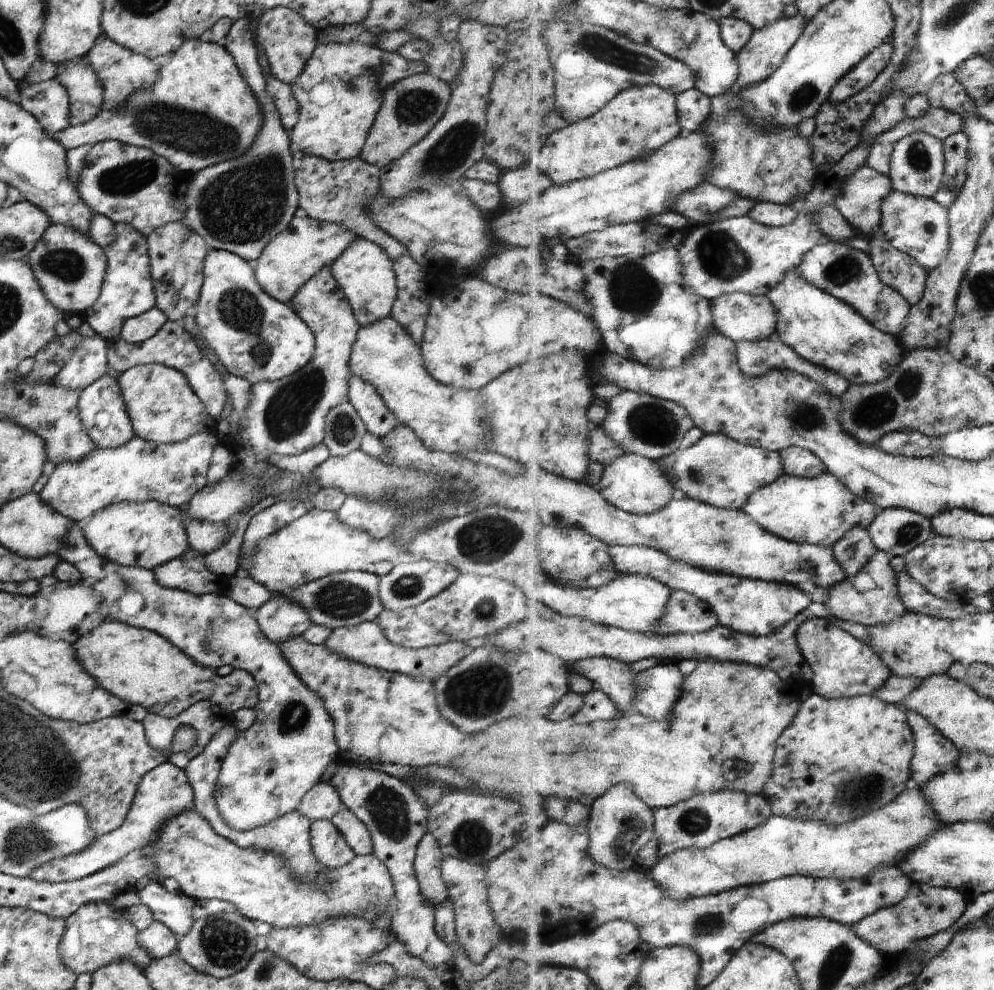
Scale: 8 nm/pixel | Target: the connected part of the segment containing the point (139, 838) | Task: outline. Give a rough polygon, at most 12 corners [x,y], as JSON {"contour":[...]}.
{"contour":[[186,772],[144,774],[124,823],[78,854],[42,864],[36,882],[78,880],[140,853],[191,809]]}

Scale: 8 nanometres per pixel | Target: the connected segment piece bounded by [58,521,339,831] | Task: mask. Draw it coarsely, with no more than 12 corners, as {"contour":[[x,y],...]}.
{"contour":[[74,521],[58,550],[110,618],[192,662],[254,678],[222,761],[232,830],[297,811],[339,760],[324,702],[250,609],[102,558]]}

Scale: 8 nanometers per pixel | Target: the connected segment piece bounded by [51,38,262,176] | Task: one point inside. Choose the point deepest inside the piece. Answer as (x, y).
(201, 112)

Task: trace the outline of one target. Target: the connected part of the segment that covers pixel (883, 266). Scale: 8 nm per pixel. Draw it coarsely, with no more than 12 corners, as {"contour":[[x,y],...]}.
{"contour":[[883,230],[869,236],[880,278],[913,306],[931,274],[898,250]]}

